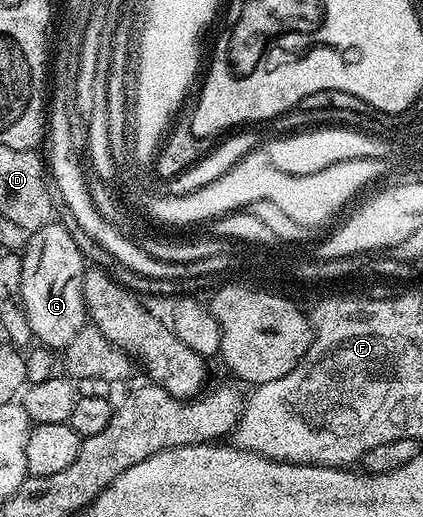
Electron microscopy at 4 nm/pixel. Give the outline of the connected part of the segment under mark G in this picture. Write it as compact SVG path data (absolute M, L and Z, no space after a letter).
M51 222L37 233L38 253L23 263L20 294L33 339L43 348L65 350L81 328L87 327L85 298L82 293L84 257L75 233Z

